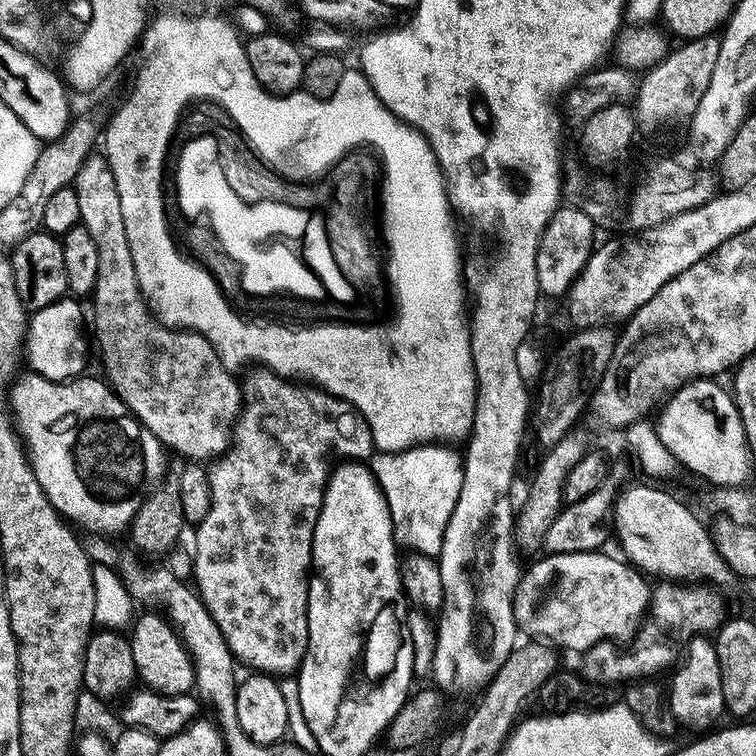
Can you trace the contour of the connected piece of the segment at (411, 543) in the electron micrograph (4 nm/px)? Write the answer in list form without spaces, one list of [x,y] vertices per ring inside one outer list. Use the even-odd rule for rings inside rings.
[[[431,444],[408,448],[406,451],[377,453],[370,464],[387,499],[397,543],[431,556],[439,555],[445,530],[454,512],[463,482],[463,457],[459,451],[456,453],[450,448],[453,447]]]

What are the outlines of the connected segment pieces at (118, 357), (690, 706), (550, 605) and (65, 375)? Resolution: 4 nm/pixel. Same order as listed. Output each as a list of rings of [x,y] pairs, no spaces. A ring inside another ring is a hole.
[[[93,154],[91,156],[88,156],[84,162],[82,162],[82,166],[78,170],[78,174],[76,175],[75,181],[74,181],[74,187],[76,189],[76,192],[78,194],[78,201],[79,201],[79,209],[81,210],[80,214],[80,221],[79,223],[84,227],[86,230],[90,230],[90,236],[94,238],[94,246],[98,246],[98,278],[96,279],[96,286],[94,291],[91,293],[90,301],[92,300],[92,314],[90,310],[90,320],[92,323],[92,320],[94,323],[96,323],[96,340],[98,343],[100,343],[100,356],[102,359],[104,359],[104,368],[106,371],[108,371],[108,376],[106,375],[107,383],[110,385],[113,392],[116,393],[117,396],[119,396],[121,402],[128,407],[129,412],[132,413],[133,416],[136,417],[137,420],[140,421],[141,424],[144,425],[144,427],[149,428],[151,432],[157,436],[158,439],[160,439],[160,443],[164,445],[165,449],[172,450],[174,448],[176,451],[181,452],[182,455],[188,456],[184,457],[187,458],[189,461],[192,462],[208,462],[208,459],[211,458],[211,456],[216,456],[216,458],[221,457],[224,452],[227,451],[228,445],[232,439],[232,429],[236,426],[236,418],[240,415],[240,405],[242,403],[242,388],[241,385],[238,383],[238,380],[235,380],[233,373],[228,369],[226,366],[222,366],[222,362],[218,358],[218,354],[214,350],[214,346],[210,346],[210,342],[208,339],[204,336],[200,336],[196,332],[186,332],[183,330],[177,330],[175,328],[168,327],[167,324],[161,324],[159,320],[156,319],[155,316],[152,314],[152,309],[149,308],[147,300],[144,299],[144,296],[142,293],[140,293],[140,287],[138,286],[138,274],[134,270],[134,254],[130,254],[130,242],[126,242],[126,221],[122,219],[122,207],[121,203],[119,201],[118,196],[118,185],[114,178],[114,172],[111,170],[110,162],[108,161],[107,157],[104,154]]]
[[[707,635],[692,637],[687,641],[686,648],[688,653],[685,656],[683,653],[678,667],[671,673],[672,688],[667,689],[668,705],[672,707],[674,718],[681,729],[693,728],[696,734],[704,734],[715,725],[712,723],[726,712],[722,698],[722,670],[718,666],[715,643]]]
[[[602,550],[547,553],[539,557],[538,559],[542,559],[536,561],[529,569],[526,568],[521,573],[517,588],[512,595],[513,620],[517,629],[523,635],[526,633],[532,638],[546,639],[553,645],[576,650],[578,654],[586,652],[598,643],[612,639],[618,642],[628,637],[631,639],[635,633],[634,626],[649,607],[652,590],[649,590],[647,579],[638,568],[606,553]]]
[[[65,296],[60,300],[55,300],[50,306],[37,309],[30,317],[28,330],[25,333],[24,356],[30,364],[29,369],[38,375],[56,382],[65,382],[81,377],[85,373],[86,356],[88,354],[88,344],[84,334],[84,320],[86,324],[86,314],[82,312],[81,304],[77,299]]]

